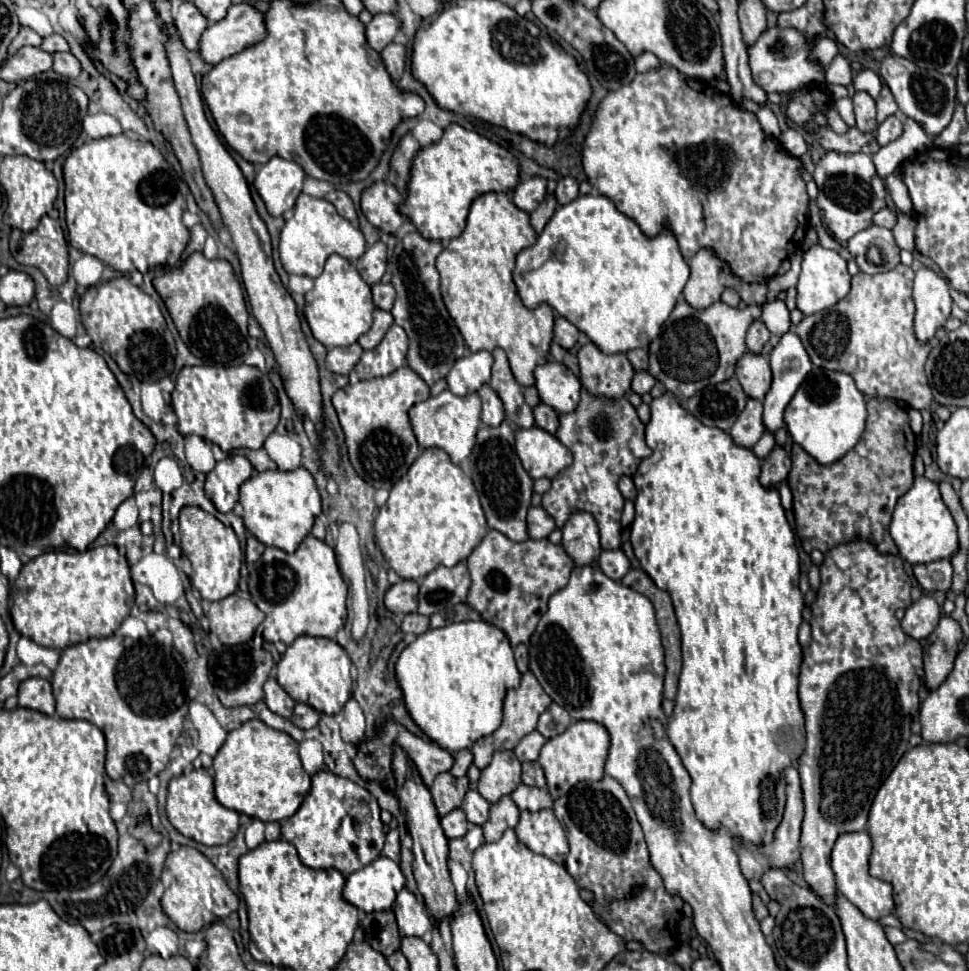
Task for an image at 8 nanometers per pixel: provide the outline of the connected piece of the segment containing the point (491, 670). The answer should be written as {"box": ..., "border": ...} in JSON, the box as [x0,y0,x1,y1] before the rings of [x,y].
{"box":[395,620,521,752],"border":[[[483,620],[427,630],[401,652],[395,672],[415,724],[451,752],[471,748],[475,740],[495,732],[503,718],[505,692],[521,682],[509,638]]]}

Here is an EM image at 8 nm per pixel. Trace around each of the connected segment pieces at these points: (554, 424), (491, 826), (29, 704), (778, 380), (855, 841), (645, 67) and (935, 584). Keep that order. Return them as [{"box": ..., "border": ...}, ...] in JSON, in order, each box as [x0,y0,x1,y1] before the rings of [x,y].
[{"box":[533,404,559,434],"border":[[[539,404],[533,408],[533,414],[535,414],[535,424],[543,430],[547,430],[549,434],[555,434],[557,428],[559,428],[559,416],[553,408],[549,408],[547,404]]]},{"box":[483,796,519,842],"border":[[[503,796],[491,806],[489,820],[483,824],[485,842],[497,842],[507,828],[515,828],[519,820],[519,808],[513,804],[511,796]]]},{"box":[19,678,55,716],"border":[[[29,678],[19,686],[19,706],[43,712],[47,716],[55,714],[55,698],[51,692],[51,682],[43,678]]]},{"box":[763,332,811,434],"border":[[[785,332],[779,340],[779,344],[773,348],[771,352],[771,370],[773,370],[773,384],[771,384],[771,390],[767,392],[765,400],[763,400],[763,424],[765,428],[773,434],[777,432],[779,428],[785,428],[785,422],[783,422],[783,412],[789,404],[789,400],[793,398],[795,390],[799,388],[799,384],[805,380],[805,376],[811,372],[811,360],[809,360],[809,354],[805,352],[799,336],[795,332]]]},{"box":[831,832,893,920],"border":[[[851,832],[841,834],[835,842],[833,854],[831,854],[831,868],[835,874],[837,884],[845,884],[845,892],[841,892],[851,904],[855,904],[861,914],[869,920],[881,920],[883,916],[893,914],[893,896],[891,896],[891,884],[873,878],[869,874],[869,854],[871,854],[871,838],[867,832]]]},{"box":[635,52,661,72],"border":[[[645,52],[645,54],[635,58],[635,68],[637,68],[637,72],[649,72],[653,68],[661,68],[661,62],[659,62],[659,58],[655,54]]]},{"box":[913,560,953,592],"border":[[[949,560],[913,566],[913,574],[925,592],[947,592],[953,582],[953,566]]]}]

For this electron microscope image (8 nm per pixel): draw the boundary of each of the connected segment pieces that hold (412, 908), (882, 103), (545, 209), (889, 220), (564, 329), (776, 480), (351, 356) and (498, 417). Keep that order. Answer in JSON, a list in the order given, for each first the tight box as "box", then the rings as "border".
[{"box":[393,888,433,936],"border":[[[403,888],[397,894],[397,900],[393,904],[393,912],[397,916],[399,932],[401,936],[423,936],[433,928],[431,916],[425,912],[425,906],[417,902],[415,894],[411,894],[407,888]]]},{"box":[877,86,899,124],"border":[[[883,86],[879,98],[877,98],[877,122],[881,124],[887,116],[893,116],[893,114],[899,114],[899,108],[897,108],[897,102],[893,100],[893,94],[889,92],[887,86]]]},{"box":[529,194,557,234],"border":[[[547,194],[545,196],[545,200],[539,204],[539,208],[535,210],[535,212],[531,212],[529,216],[531,216],[531,226],[535,228],[535,232],[537,234],[541,234],[543,232],[543,228],[545,228],[545,224],[551,220],[551,216],[553,216],[553,212],[557,210],[557,202],[555,202],[555,196],[553,194]]]},{"box":[873,208,895,228],"border":[[[883,208],[881,212],[875,212],[875,216],[873,216],[873,224],[875,224],[875,226],[893,228],[893,224],[895,224],[895,216],[889,212],[889,208]]]},{"box":[555,316,579,350],"border":[[[555,316],[555,342],[565,350],[569,350],[577,344],[577,338],[579,338],[579,330],[565,318]]]},{"box":[761,448,791,488],"border":[[[775,448],[763,462],[761,462],[761,484],[765,488],[777,488],[781,482],[787,482],[791,468],[791,458],[783,448]]]},{"box":[325,344,363,376],"border":[[[353,344],[349,348],[329,348],[325,364],[331,372],[347,376],[357,364],[357,360],[361,358],[361,354],[363,354],[363,348],[359,344]]]},{"box":[479,384,505,426],"border":[[[487,384],[479,390],[481,402],[483,402],[483,412],[481,412],[481,420],[487,426],[497,426],[505,420],[505,412],[503,412],[503,404],[497,396],[497,392],[493,392]]]}]

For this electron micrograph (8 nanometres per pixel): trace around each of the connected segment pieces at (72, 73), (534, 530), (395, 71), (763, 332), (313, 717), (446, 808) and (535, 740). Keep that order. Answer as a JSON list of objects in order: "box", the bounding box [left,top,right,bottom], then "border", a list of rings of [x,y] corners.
[{"box":[53,52,81,78],"border":[[[55,52],[53,54],[53,70],[61,76],[67,76],[67,78],[79,78],[81,74],[81,64],[79,60],[71,54],[71,52]]]},{"box":[527,508,555,540],"border":[[[531,508],[527,514],[527,532],[531,540],[547,538],[555,530],[555,520],[543,508]]]},{"box":[383,42,405,80],"border":[[[391,42],[385,50],[383,50],[383,62],[387,66],[387,72],[391,74],[393,80],[399,80],[403,76],[403,68],[405,68],[405,46]]]},{"box":[747,320,769,354],"border":[[[755,320],[747,332],[747,350],[751,354],[761,354],[767,342],[769,342],[769,330],[761,320]]]},{"box":[291,704,319,730],"border":[[[295,704],[291,722],[297,724],[297,728],[309,730],[309,728],[313,728],[313,726],[319,722],[319,712],[313,710],[313,708],[307,706],[307,704]]]},{"box":[429,772,469,816],"border":[[[443,772],[435,778],[435,782],[431,784],[429,790],[431,790],[439,816],[447,816],[453,808],[461,806],[463,796],[469,790],[469,780],[467,780],[467,776],[455,778],[449,772]]]},{"box":[515,730,547,762],"border":[[[537,730],[527,734],[517,746],[515,746],[515,756],[519,758],[519,762],[535,762],[539,758],[539,752],[543,748],[543,744],[547,742],[545,736],[541,736]]]}]

